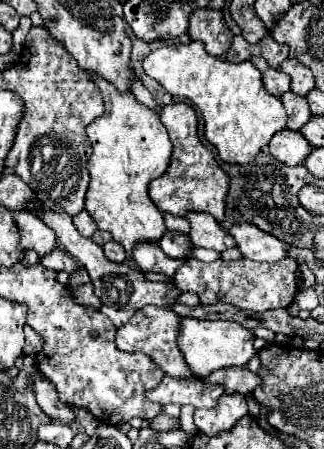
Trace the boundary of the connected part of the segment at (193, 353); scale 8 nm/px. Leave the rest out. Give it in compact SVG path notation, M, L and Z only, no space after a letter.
M184 319L180 325L180 351L192 369L194 375L206 377L218 369L228 367L246 367L248 361L256 355L254 333L234 321L198 321Z

